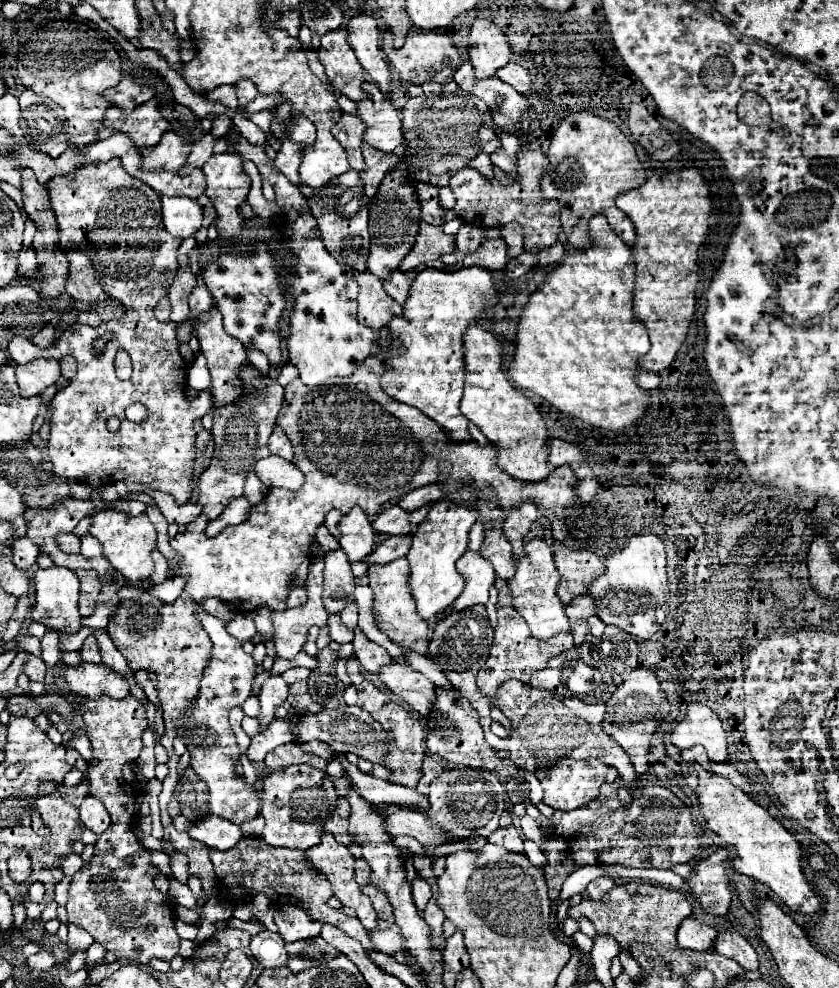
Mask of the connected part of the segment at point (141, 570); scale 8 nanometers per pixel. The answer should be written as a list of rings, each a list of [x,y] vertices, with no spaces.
[[[106,509],[92,517],[92,525],[90,525],[88,533],[92,533],[102,543],[102,555],[114,565],[116,571],[120,571],[124,575],[124,579],[128,583],[150,579],[150,575],[154,571],[150,551],[156,547],[156,529],[148,521],[146,515],[126,517],[126,513]]]

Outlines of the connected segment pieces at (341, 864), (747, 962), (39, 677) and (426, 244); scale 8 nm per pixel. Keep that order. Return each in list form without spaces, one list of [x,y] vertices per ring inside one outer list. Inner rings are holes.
[[[324,831],[322,837],[320,837],[320,845],[310,847],[310,849],[304,851],[304,861],[306,861],[314,871],[322,873],[322,875],[330,881],[334,895],[336,895],[346,907],[356,909],[358,919],[360,919],[360,923],[362,923],[366,929],[374,929],[374,927],[376,927],[376,921],[378,921],[378,919],[376,919],[376,913],[374,913],[374,909],[372,909],[372,903],[368,901],[366,895],[360,893],[360,885],[354,881],[354,857],[350,855],[350,849],[348,849],[346,845],[338,843],[330,833]]]
[[[720,931],[716,941],[712,943],[712,951],[734,959],[740,967],[744,967],[746,971],[756,971],[758,969],[758,955],[752,949],[752,945],[738,933],[730,933],[730,931]]]
[[[28,655],[26,661],[24,661],[24,673],[30,677],[30,681],[40,681],[44,683],[44,677],[46,677],[46,665],[40,657],[34,657],[34,655]]]
[[[420,223],[420,231],[416,235],[416,243],[414,243],[412,251],[400,263],[400,271],[410,271],[418,263],[426,263],[426,261],[438,259],[440,255],[452,253],[454,247],[456,247],[454,237],[446,235],[442,231],[442,227]]]

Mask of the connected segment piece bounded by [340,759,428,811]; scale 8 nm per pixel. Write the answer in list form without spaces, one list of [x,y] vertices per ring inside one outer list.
[[[340,759],[344,775],[352,781],[356,789],[360,789],[360,795],[372,803],[372,805],[402,805],[402,807],[420,807],[422,811],[428,811],[428,801],[422,797],[416,789],[408,789],[404,785],[392,785],[382,779],[376,779],[372,775],[364,775],[356,765],[352,765],[348,759]]]

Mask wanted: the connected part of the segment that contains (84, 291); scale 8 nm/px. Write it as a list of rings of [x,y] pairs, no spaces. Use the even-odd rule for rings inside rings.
[[[76,249],[66,251],[68,261],[70,261],[70,277],[66,285],[66,293],[78,301],[104,301],[108,295],[102,291],[100,281],[94,275],[94,267],[90,259]]]

